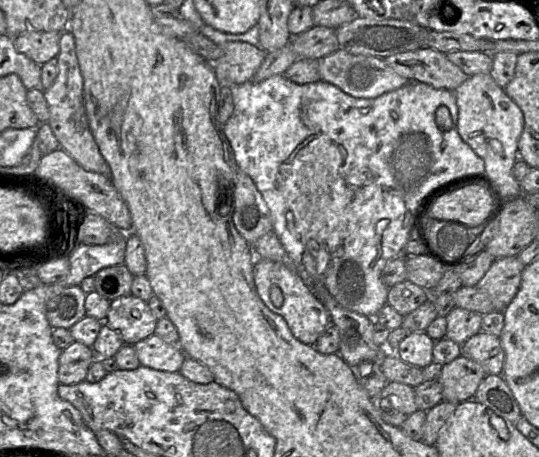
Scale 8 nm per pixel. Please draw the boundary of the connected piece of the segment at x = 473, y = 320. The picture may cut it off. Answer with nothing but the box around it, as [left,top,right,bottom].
[445,307,483,345]

